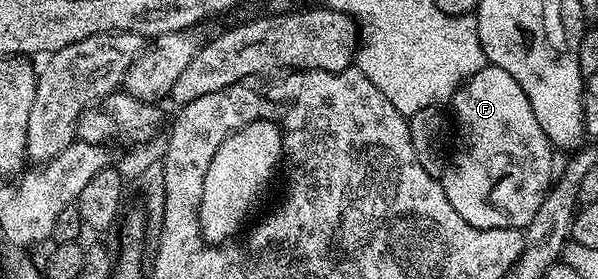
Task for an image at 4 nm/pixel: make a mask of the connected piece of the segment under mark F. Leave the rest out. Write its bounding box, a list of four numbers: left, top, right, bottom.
[440,66,555,229]

